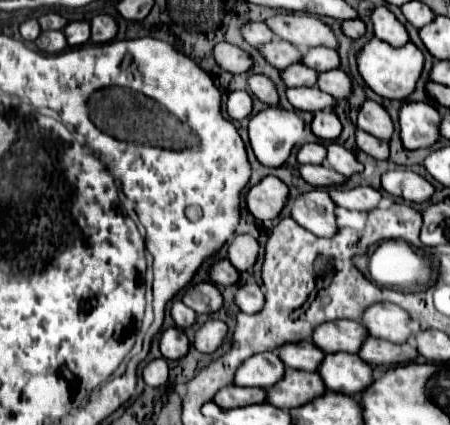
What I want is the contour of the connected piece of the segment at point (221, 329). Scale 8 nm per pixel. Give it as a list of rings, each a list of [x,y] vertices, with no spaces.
[[[209,320],[199,326],[195,334],[195,348],[205,354],[213,354],[227,336],[227,324],[221,320]]]

